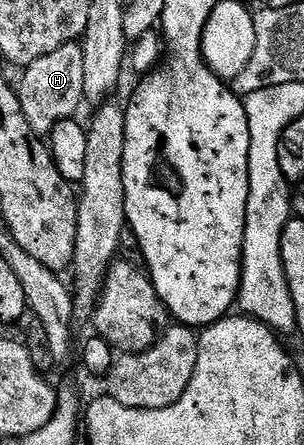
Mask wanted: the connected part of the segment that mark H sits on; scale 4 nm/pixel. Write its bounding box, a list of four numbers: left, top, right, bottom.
[17,42,84,136]

